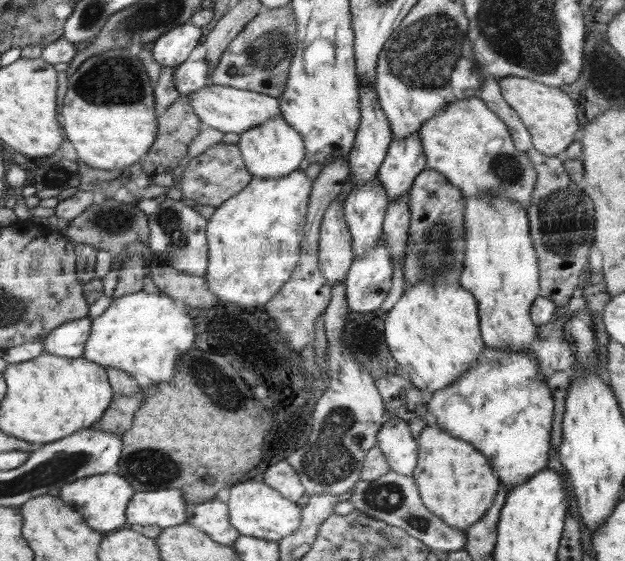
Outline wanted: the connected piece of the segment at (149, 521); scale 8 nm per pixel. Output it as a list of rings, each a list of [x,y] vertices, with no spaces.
[[[180,490],[140,492],[129,502],[127,521],[141,526],[176,527],[187,523],[188,504]]]

